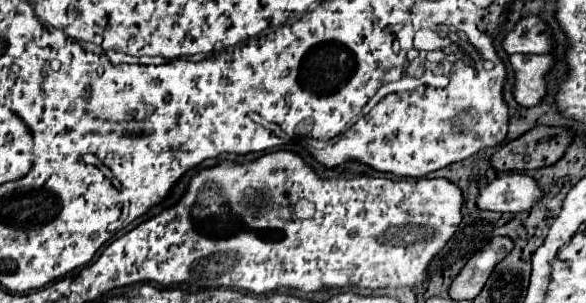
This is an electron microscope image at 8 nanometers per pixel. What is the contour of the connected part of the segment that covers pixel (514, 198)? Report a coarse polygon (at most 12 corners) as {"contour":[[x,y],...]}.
{"contour":[[505,174],[479,190],[477,208],[523,212],[543,196],[537,182]]}

